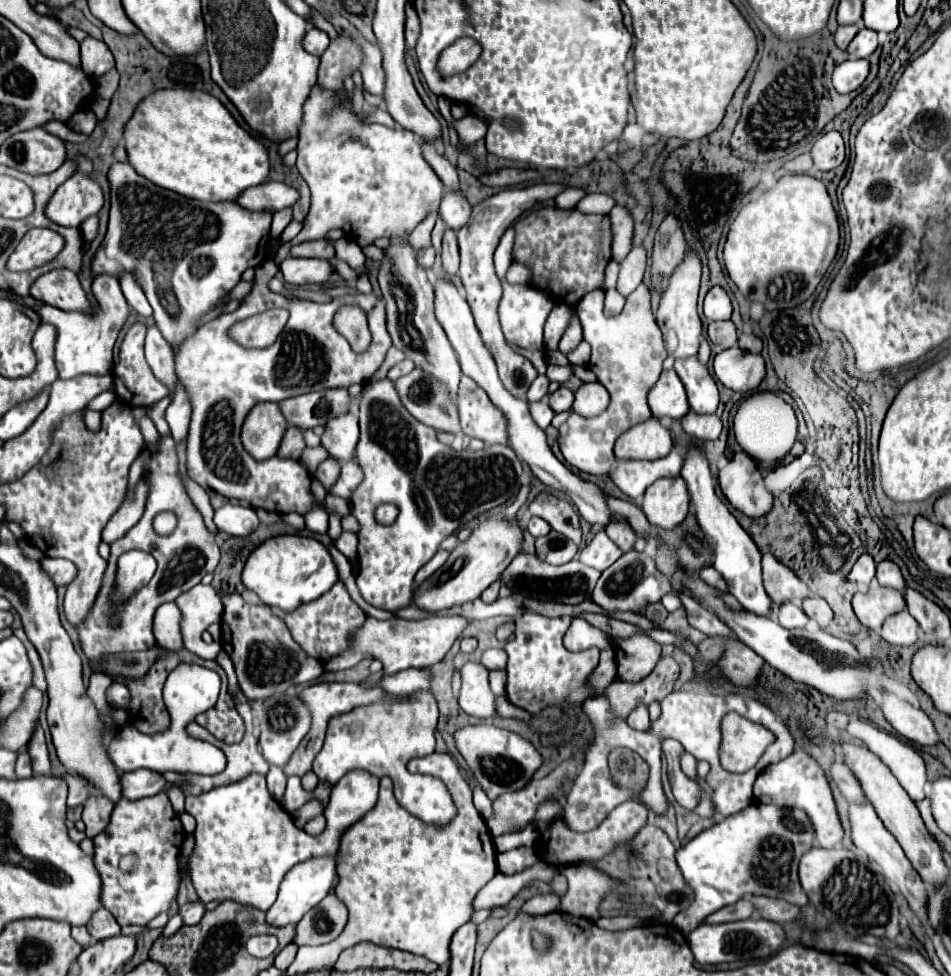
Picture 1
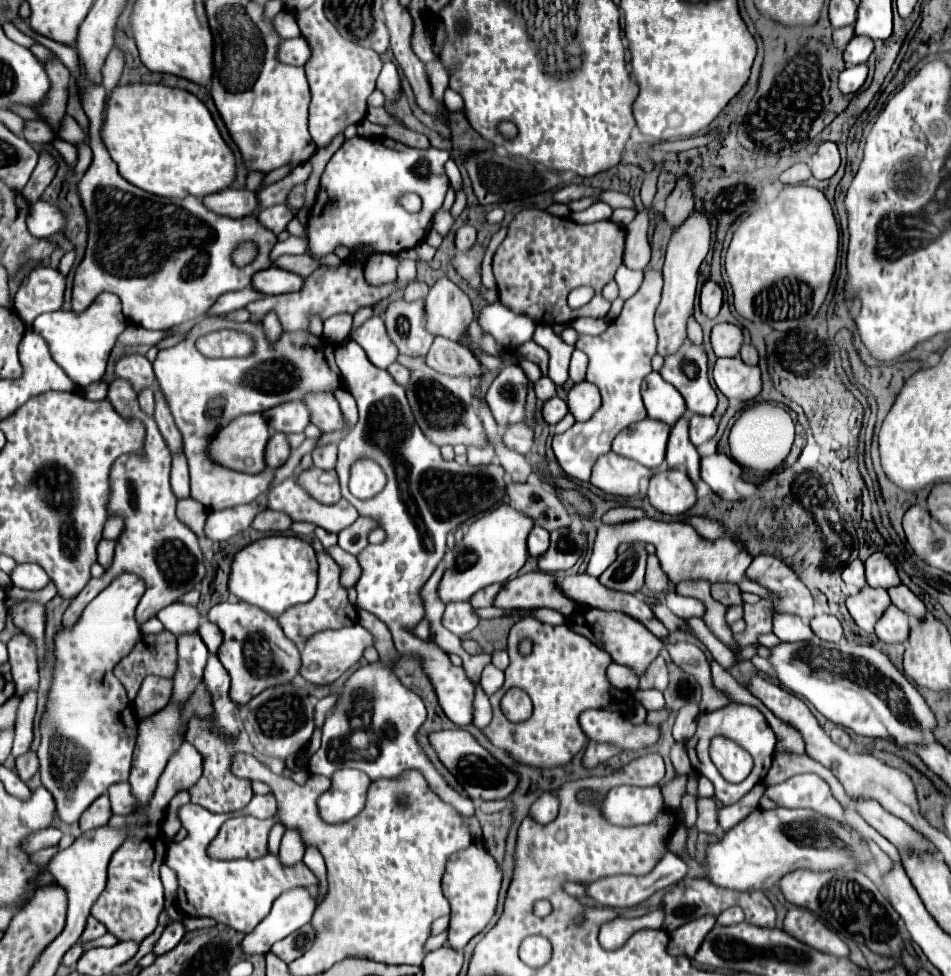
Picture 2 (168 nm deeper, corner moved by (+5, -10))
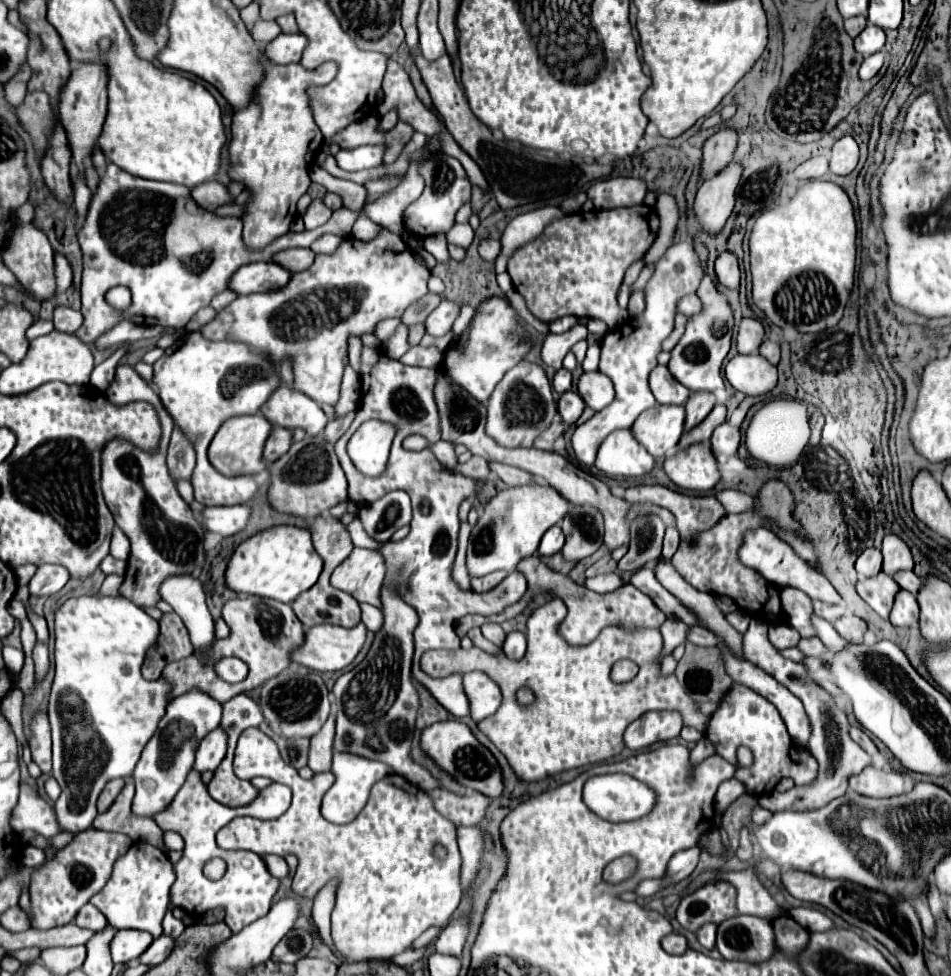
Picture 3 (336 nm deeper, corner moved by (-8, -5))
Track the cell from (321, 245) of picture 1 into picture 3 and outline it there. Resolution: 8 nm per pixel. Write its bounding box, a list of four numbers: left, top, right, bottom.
[274,249,316,273]

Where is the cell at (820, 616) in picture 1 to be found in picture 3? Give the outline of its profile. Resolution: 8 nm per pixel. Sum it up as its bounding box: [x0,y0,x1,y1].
[834,615,866,643]

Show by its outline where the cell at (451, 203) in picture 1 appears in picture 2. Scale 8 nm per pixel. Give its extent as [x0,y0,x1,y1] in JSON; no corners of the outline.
[455,226,477,252]

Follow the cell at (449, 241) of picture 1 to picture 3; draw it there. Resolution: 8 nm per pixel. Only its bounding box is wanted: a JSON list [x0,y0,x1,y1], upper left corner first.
[426,299,460,337]

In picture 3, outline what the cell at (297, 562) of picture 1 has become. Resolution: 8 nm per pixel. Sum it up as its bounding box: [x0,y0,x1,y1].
[226,525,324,603]

